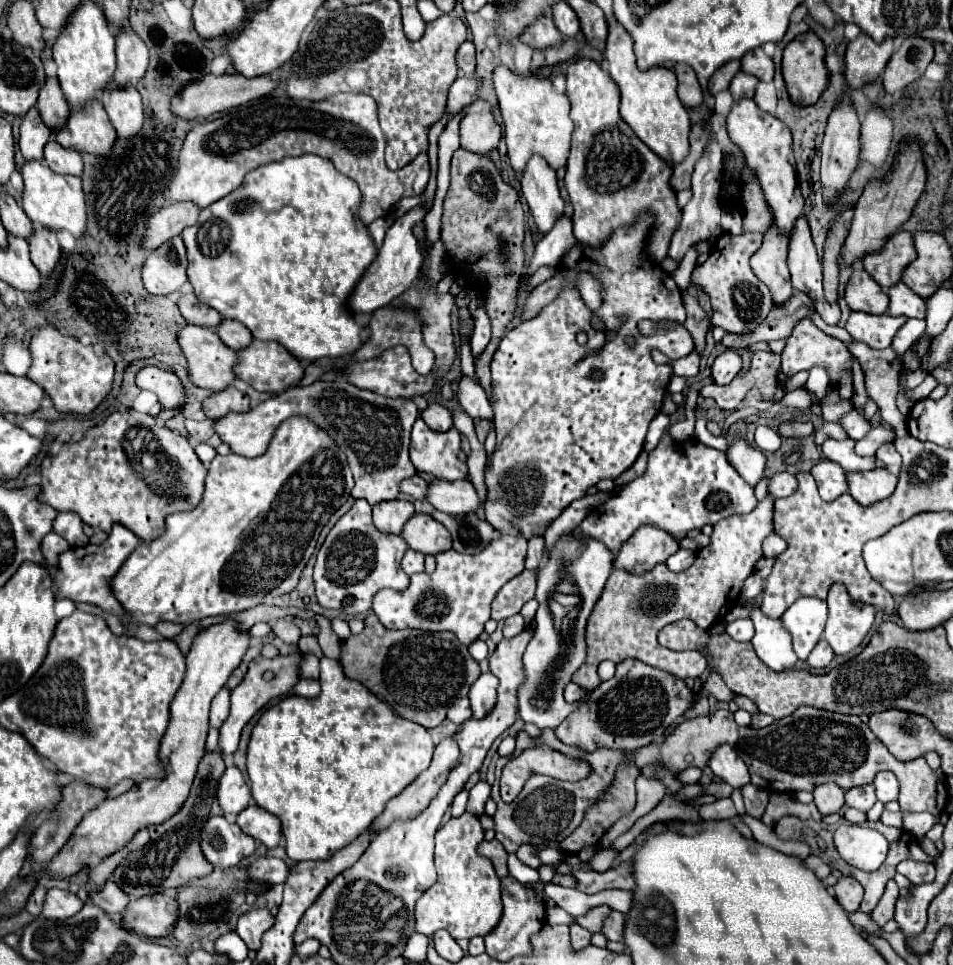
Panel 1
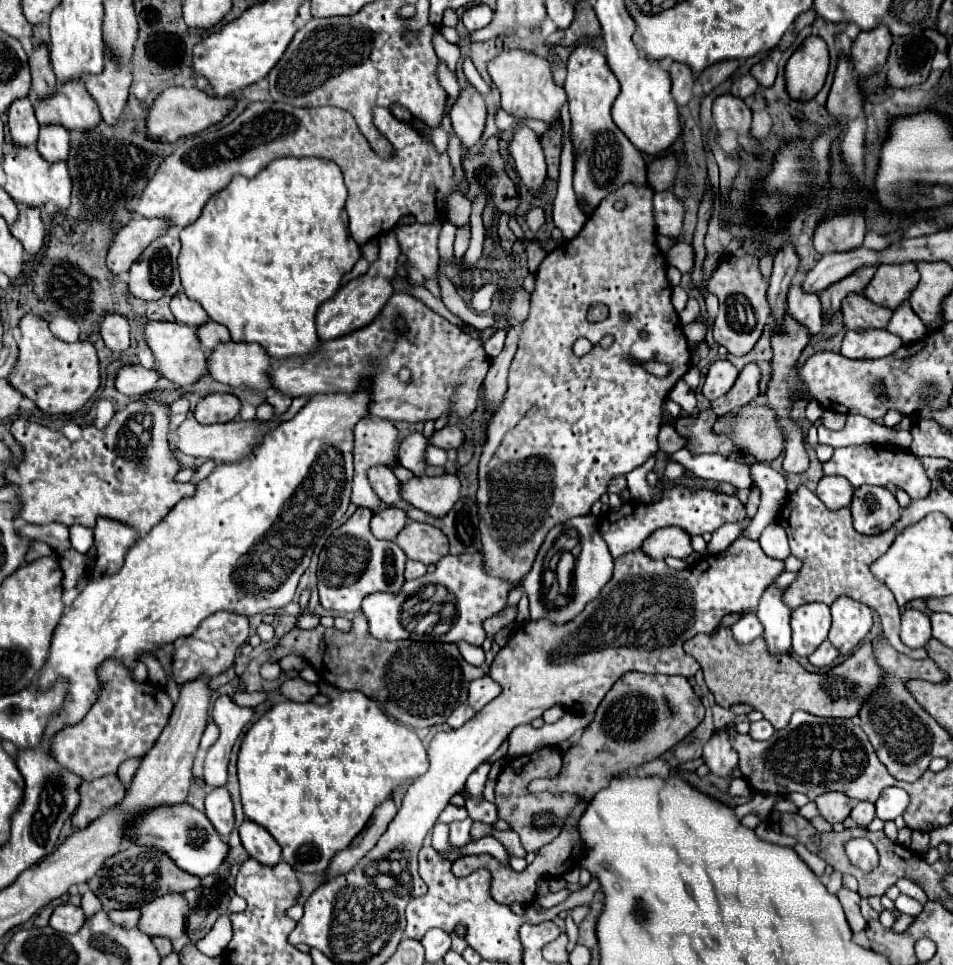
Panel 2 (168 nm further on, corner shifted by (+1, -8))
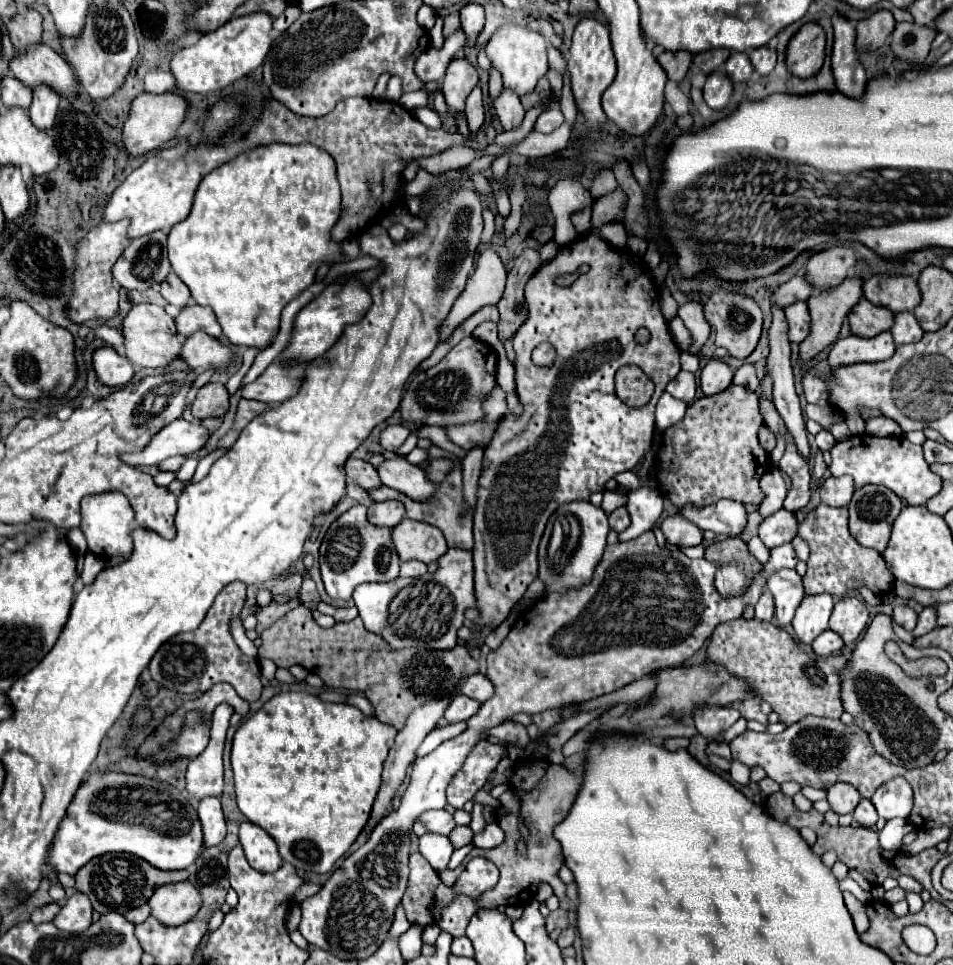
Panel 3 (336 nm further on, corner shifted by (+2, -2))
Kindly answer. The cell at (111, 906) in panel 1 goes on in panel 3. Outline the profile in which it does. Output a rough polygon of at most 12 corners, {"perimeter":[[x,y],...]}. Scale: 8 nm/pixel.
{"perimeter":[[149,905],[125,913],[131,923],[143,923],[151,915]]}

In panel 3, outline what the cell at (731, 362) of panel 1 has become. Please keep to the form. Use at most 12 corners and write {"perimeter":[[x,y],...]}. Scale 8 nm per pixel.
{"perimeter":[[713,359],[701,371],[701,389],[715,395],[731,385],[729,365]]}

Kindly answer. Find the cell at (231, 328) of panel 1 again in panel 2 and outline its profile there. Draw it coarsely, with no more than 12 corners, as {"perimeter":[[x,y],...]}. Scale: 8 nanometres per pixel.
{"perimeter":[[206,321],[196,329],[202,349],[230,341],[226,327]]}

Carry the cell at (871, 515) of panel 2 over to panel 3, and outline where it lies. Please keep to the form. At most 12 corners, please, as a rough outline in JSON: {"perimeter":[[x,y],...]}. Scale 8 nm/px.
{"perimeter":[[881,485],[855,489],[849,531],[885,551],[901,499]]}

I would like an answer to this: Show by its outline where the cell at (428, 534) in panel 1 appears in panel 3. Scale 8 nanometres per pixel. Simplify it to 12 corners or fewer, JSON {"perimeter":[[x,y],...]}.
{"perimeter":[[403,519],[393,529],[401,561],[431,563],[447,551],[437,527]]}

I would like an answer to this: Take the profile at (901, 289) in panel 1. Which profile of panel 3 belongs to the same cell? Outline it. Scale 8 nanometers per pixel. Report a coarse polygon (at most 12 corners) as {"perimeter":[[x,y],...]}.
{"perimeter":[[897,313],[891,327],[897,345],[915,343],[923,329],[913,313]]}

